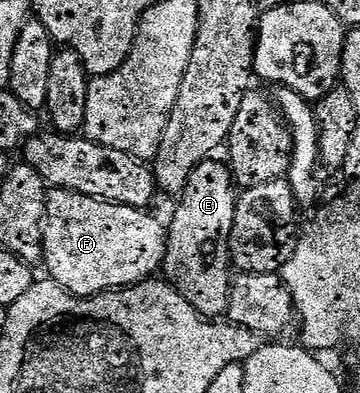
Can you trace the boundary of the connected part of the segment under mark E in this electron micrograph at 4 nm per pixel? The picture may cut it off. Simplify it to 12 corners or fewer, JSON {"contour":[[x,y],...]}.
{"contour":[[194,168],[170,222],[192,307],[228,313],[238,187]]}

